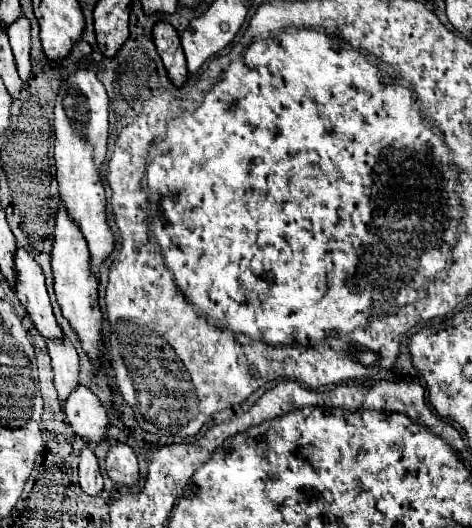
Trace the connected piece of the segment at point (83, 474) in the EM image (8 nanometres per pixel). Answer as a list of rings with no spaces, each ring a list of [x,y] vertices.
[[[90,446],[82,448],[80,454],[80,464],[78,464],[78,474],[80,474],[80,488],[88,494],[88,496],[96,496],[102,492],[104,488],[104,480],[98,468],[98,458],[94,456]]]

